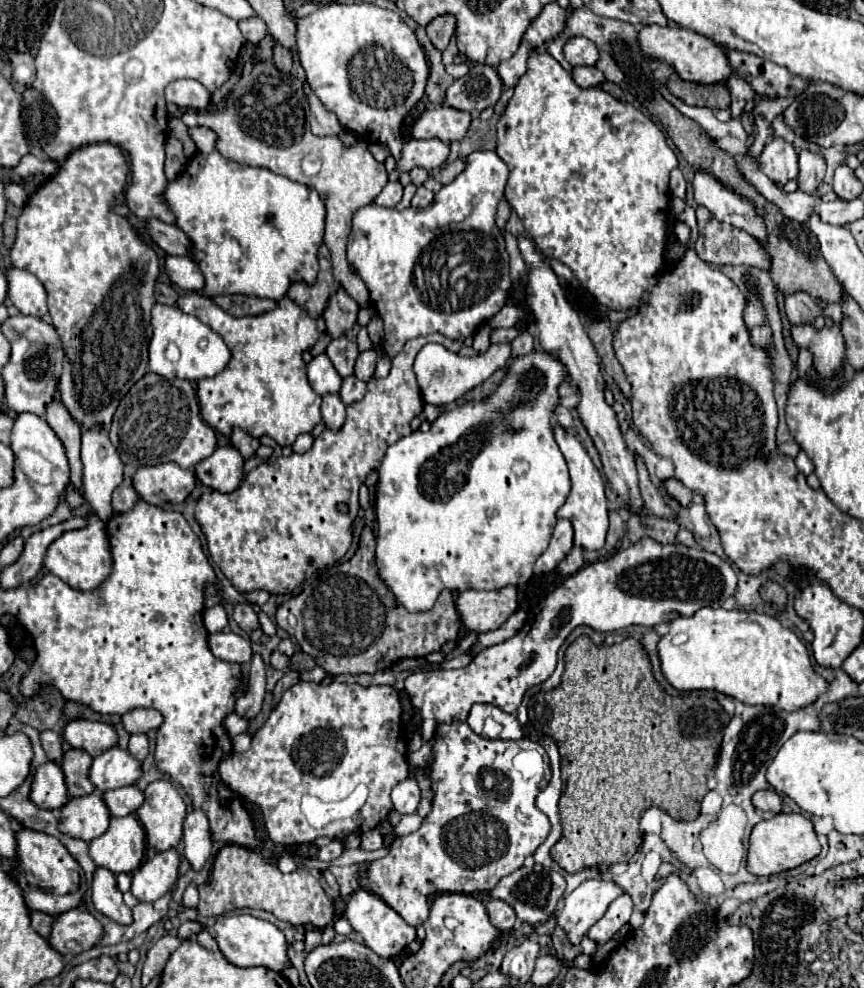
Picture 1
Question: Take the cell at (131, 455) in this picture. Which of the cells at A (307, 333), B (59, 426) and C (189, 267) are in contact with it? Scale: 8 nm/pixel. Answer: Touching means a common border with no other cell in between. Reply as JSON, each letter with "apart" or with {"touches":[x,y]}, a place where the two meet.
{"A":{"touches":[200,412]},"B":"apart","C":"apart"}

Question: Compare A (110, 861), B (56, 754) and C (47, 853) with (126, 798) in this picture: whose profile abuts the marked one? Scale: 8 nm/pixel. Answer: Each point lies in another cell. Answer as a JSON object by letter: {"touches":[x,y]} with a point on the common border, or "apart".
{"A":{"touches":[123,815]},"B":"apart","C":"apart"}

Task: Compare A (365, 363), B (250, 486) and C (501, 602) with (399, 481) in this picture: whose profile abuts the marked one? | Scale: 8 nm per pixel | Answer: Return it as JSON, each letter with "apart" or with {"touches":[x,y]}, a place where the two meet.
{"A":"apart","B":{"touches":[390,446]},"C":{"touches":[488,589]}}

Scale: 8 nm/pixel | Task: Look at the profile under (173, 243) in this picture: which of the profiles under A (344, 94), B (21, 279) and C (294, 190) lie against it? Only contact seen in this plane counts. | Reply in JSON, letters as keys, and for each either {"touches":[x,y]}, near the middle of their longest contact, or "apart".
{"A":"apart","B":"apart","C":{"touches":[187,236]}}

